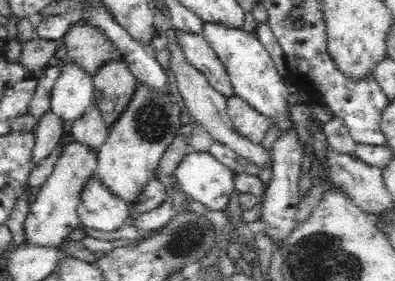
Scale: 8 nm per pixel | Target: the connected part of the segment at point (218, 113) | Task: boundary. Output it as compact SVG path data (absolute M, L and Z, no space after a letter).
M170 28L168 33L169 37L169 49L171 53L170 63L171 69L176 75L176 81L178 82L178 91L184 99L186 104L187 114L190 116L191 123L200 123L208 133L212 136L212 139L218 140L222 144L226 144L228 148L231 148L250 163L256 164L260 167L272 168L272 158L270 150L266 150L261 144L255 144L248 138L242 137L238 131L234 129L230 117L227 114L227 99L226 96L218 93L216 89L210 86L208 80L204 77L204 74L197 70L192 64L188 63L188 60L184 57L183 51L180 48L179 41L174 34L174 28Z

